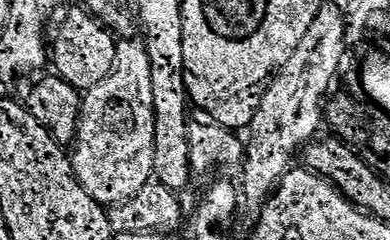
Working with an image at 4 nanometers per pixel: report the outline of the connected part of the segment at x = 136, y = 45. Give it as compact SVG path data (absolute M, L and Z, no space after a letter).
M125 37L118 42L113 71L99 85L84 92L77 138L73 140L71 162L73 175L81 188L96 203L122 203L154 178L153 174L153 98L151 97L151 61L147 57L144 38Z

